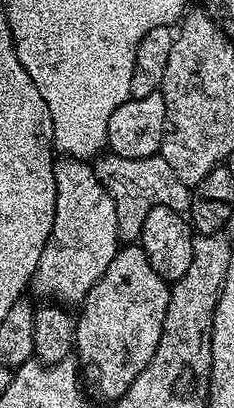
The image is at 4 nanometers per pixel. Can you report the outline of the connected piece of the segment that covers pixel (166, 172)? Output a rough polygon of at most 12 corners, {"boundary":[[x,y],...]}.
{"boundary":[[104,153],[94,170],[114,201],[121,240],[146,213],[184,213],[193,192],[160,155]]}

